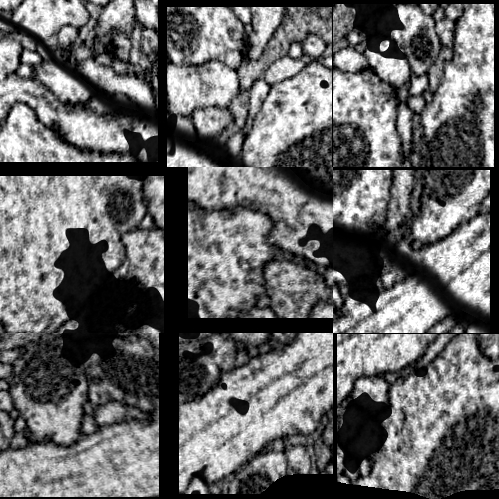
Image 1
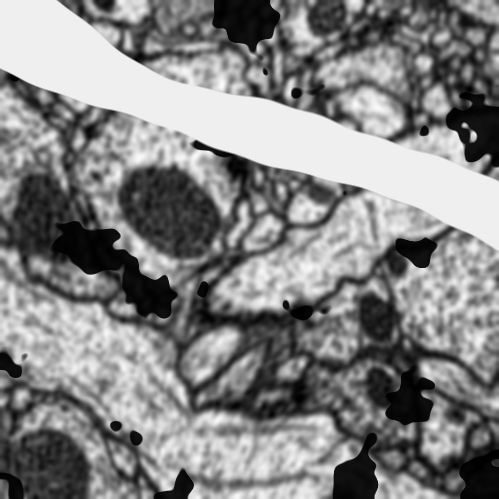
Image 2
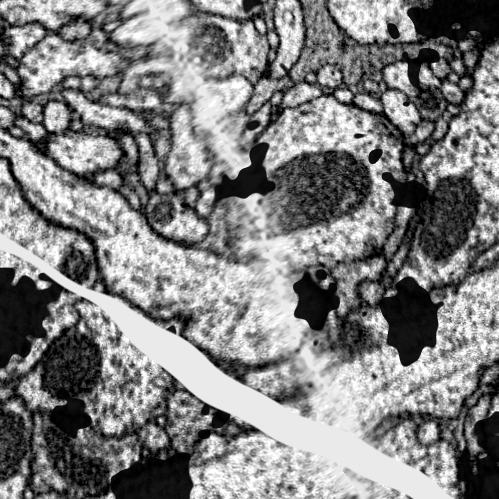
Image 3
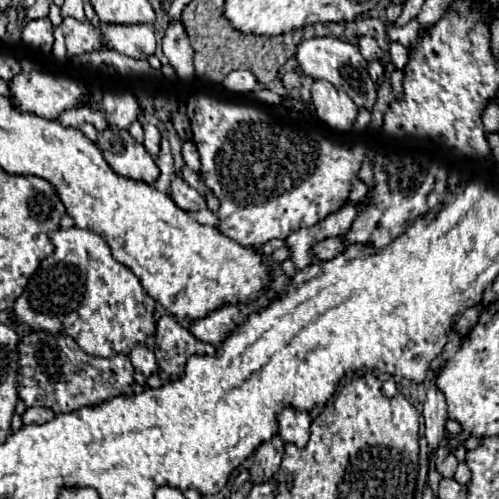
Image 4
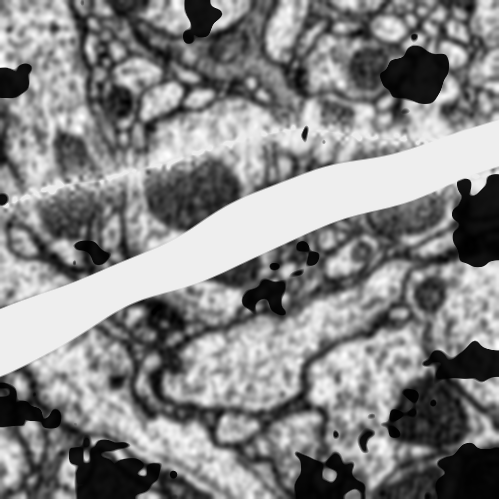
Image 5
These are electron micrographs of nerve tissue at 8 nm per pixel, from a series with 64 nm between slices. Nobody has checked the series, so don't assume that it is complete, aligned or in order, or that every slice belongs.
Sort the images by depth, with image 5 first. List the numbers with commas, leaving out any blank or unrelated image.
5, 1, 3, 4, 2

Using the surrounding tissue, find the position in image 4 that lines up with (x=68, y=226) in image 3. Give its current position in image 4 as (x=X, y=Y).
(x=30, y=169)

